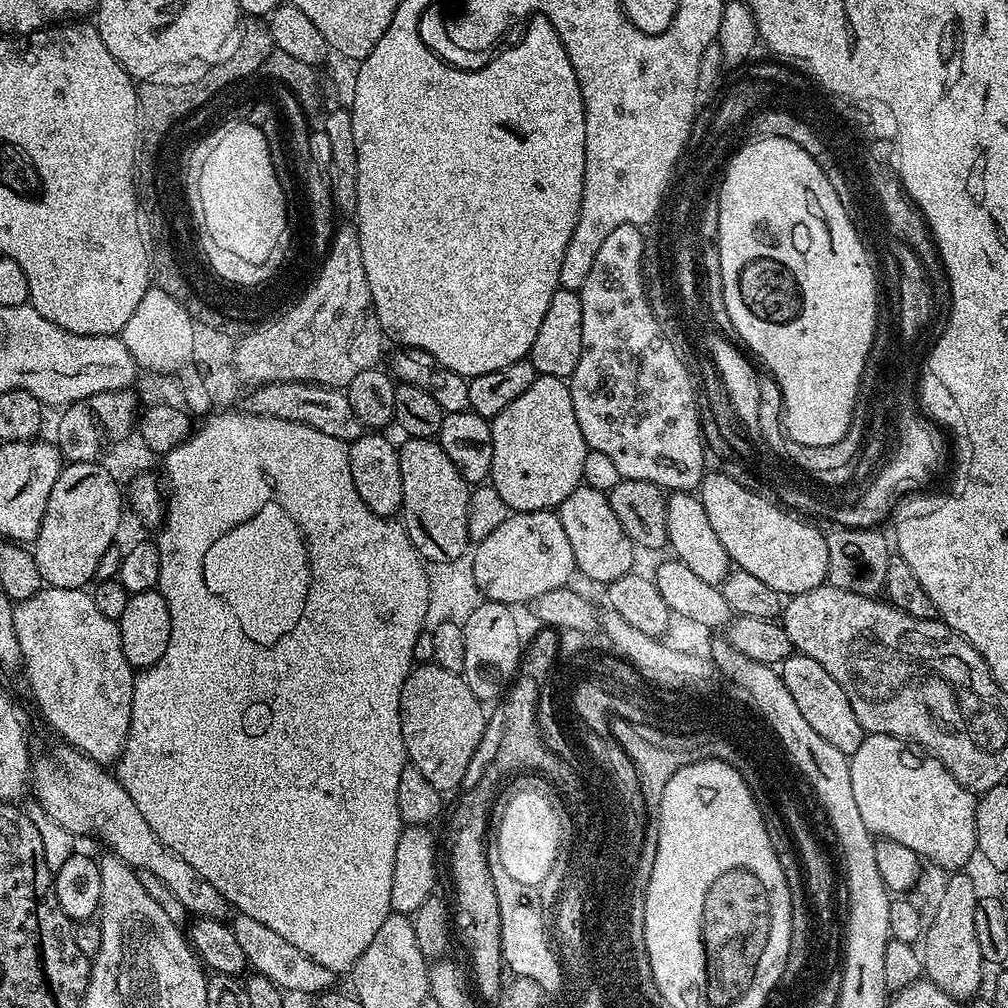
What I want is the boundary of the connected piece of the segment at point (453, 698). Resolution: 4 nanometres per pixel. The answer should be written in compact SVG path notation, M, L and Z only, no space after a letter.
M427 663L421 668L413 667L402 686L400 725L404 751L411 767L417 768L434 790L448 794L461 787L470 760L484 737L489 713L485 701L470 690L461 673Z

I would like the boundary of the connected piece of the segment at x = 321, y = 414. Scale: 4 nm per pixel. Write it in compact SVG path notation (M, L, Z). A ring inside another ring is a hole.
M297 380L294 384L255 386L251 395L240 398L238 404L249 416L273 416L298 422L314 430L322 430L322 434L330 434L345 442L356 440L366 432L358 414L354 414L354 406L350 406L347 391L327 388L321 384L310 384L306 380Z

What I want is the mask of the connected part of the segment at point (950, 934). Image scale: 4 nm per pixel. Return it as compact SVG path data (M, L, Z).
M956 870L951 873L948 885L936 904L936 913L927 921L922 937L923 975L938 990L950 998L968 1002L977 995L980 983L984 980L986 965L982 950L978 950L978 934L974 934L974 914L978 903L976 884L967 876L967 871Z

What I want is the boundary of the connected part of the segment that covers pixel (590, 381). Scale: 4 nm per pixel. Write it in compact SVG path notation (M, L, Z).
M635 223L623 224L607 236L606 242L602 242L598 255L594 258L594 266L590 266L590 275L584 285L578 289L582 302L582 354L578 358L578 366L574 366L568 384L570 398L574 402L574 418L578 418L578 427L582 429L582 438L586 438L589 449L611 458L621 478L654 482L669 493L695 493L706 471L706 443L697 403L698 388L690 377L684 377L684 367L680 368L680 360L676 360L676 352L672 352L670 340L664 340L664 336L660 336L660 328L656 328L656 320L652 320L652 312L648 312L648 304L644 304L644 295L640 293L640 261L646 253L646 246L644 246L643 234L636 227Z

